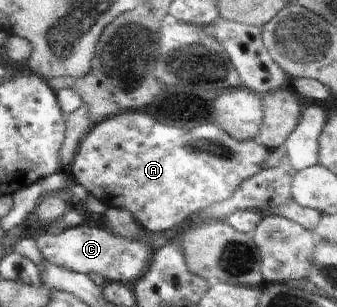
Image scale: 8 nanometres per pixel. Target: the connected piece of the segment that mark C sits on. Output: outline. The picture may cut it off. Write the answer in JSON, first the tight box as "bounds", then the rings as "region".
{"bounds":[36,224,154,287],"region":[[[87,224],[65,229],[56,235],[42,235],[36,241],[40,253],[51,264],[79,274],[96,271],[107,282],[120,282],[130,287],[147,270],[154,251],[146,243],[146,235],[140,240],[129,240],[118,234],[109,233],[108,230],[88,227]]]}

